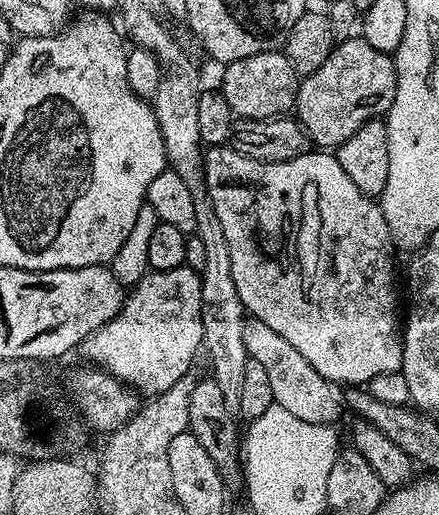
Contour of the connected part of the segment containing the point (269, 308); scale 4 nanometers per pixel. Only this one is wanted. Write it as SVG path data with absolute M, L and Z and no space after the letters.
M211 146L206 149L203 170L205 194L211 199L213 210L225 234L225 242L229 246L229 262L233 262L233 282L237 282L237 294L241 294L244 309L254 319L265 322L265 326L270 326L277 334L281 334L281 338L285 338L285 342L294 346L301 353L301 358L305 358L305 362L309 362L309 366L317 370L317 374L321 374L336 386L367 386L370 380L379 374L400 371L403 367L401 300L400 297L399 300L395 297L391 231L383 217L382 207L363 196L361 190L357 190L357 185L351 181L349 174L341 170L338 155L327 150L308 150L304 156L266 164L264 160L242 156L231 146Z

